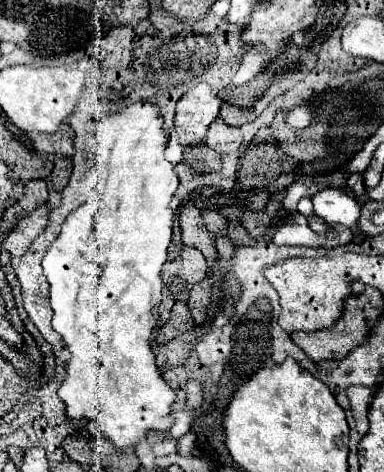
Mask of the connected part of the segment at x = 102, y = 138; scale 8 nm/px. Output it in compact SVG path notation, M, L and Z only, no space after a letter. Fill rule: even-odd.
M137 101L137 103L123 105L121 109L117 109L113 113L99 113L99 143L95 143L95 161L91 163L91 169L87 171L85 183L81 183L91 184L92 188L90 188L89 199L79 209L75 209L69 215L69 219L65 219L59 237L51 243L51 247L47 249L47 253L43 257L43 271L45 271L47 281L51 285L49 299L51 299L51 307L55 311L55 315L53 315L53 329L63 337L65 347L71 353L71 359L67 361L67 367L65 367L65 381L61 383L59 397L65 401L65 411L67 411L69 419L91 417L91 419L99 421L101 431L105 427L103 435L109 437L117 449L125 449L125 447L131 447L131 445L135 447L139 443L139 439L147 435L147 429L165 431L173 423L167 415L171 413L171 405L175 401L175 391L161 379L161 375L157 371L157 365L155 365L155 355L153 355L151 345L149 345L149 337L153 333L153 327L159 321L159 305L161 305L161 289L163 289L161 265L167 261L167 247L171 243L171 233L173 233L171 231L173 211L171 211L169 203L171 203L171 197L173 197L173 193L177 189L177 183L179 183L179 177L173 171L173 165L165 159L165 149L167 149L167 135L163 131L163 115L159 113L159 105L157 103ZM107 189L109 191L115 189L117 199L107 197ZM109 205L111 205L111 209L117 209L117 219L113 219L113 213L109 213L109 219L107 219Z

